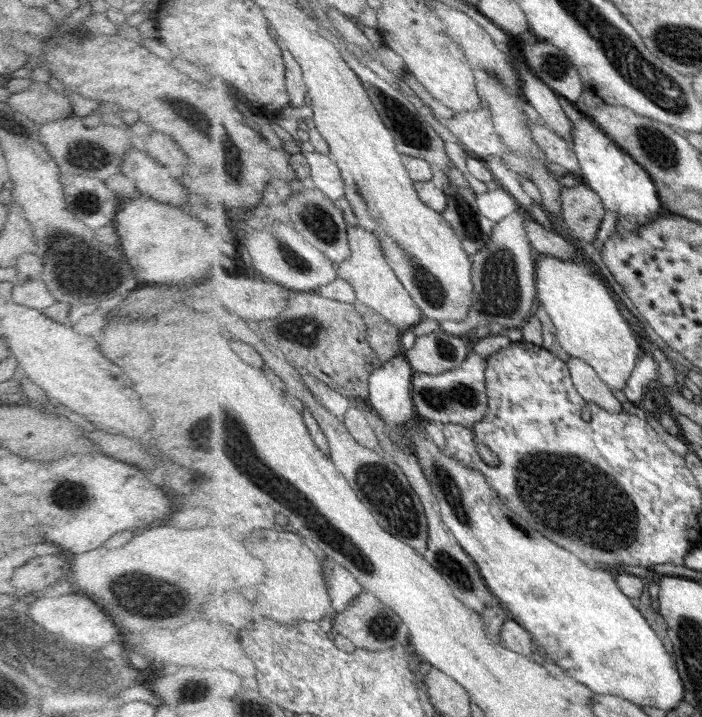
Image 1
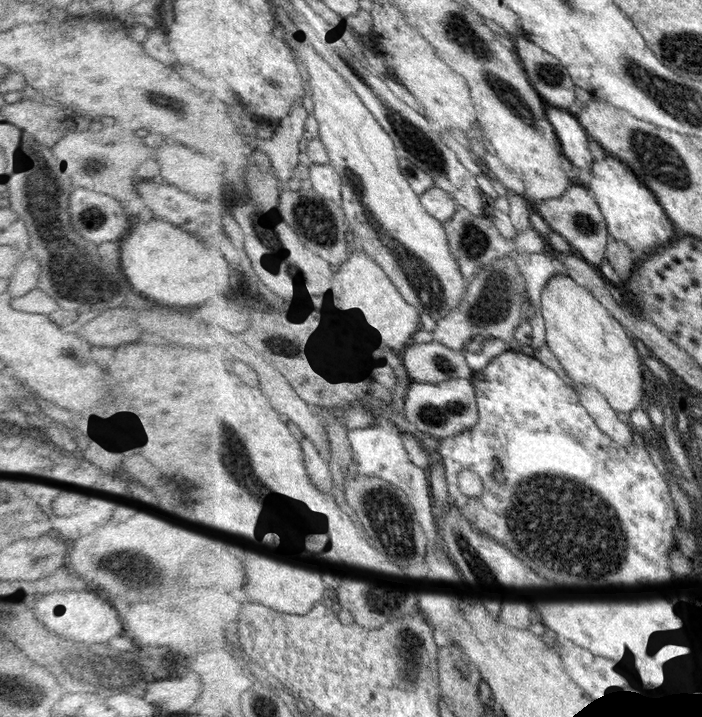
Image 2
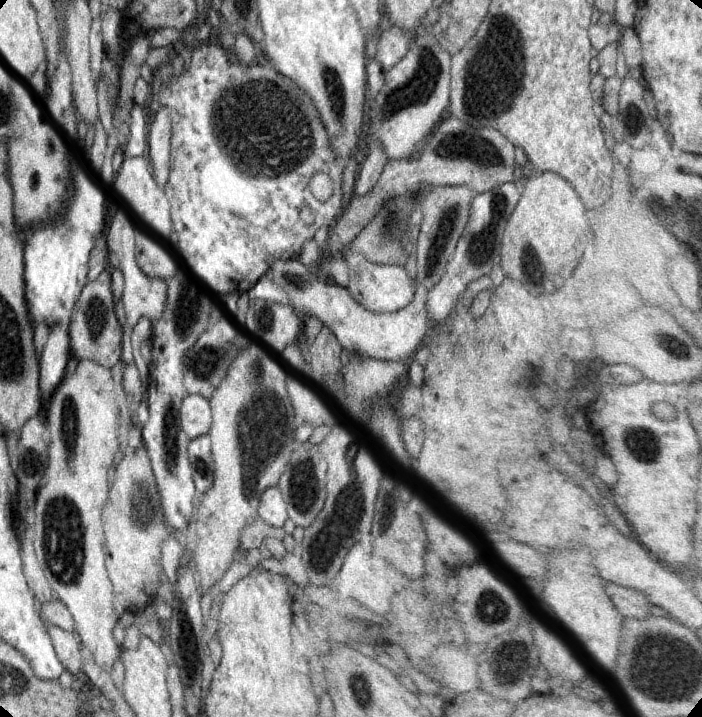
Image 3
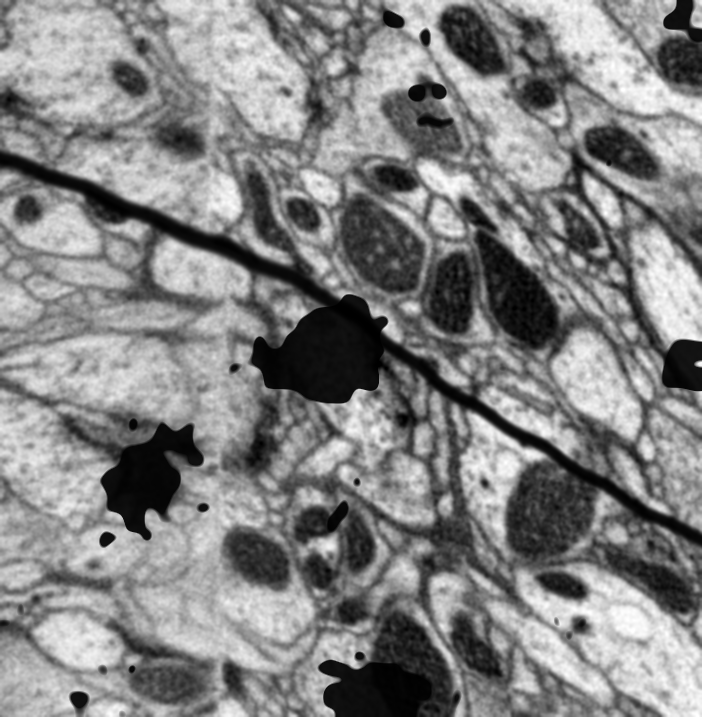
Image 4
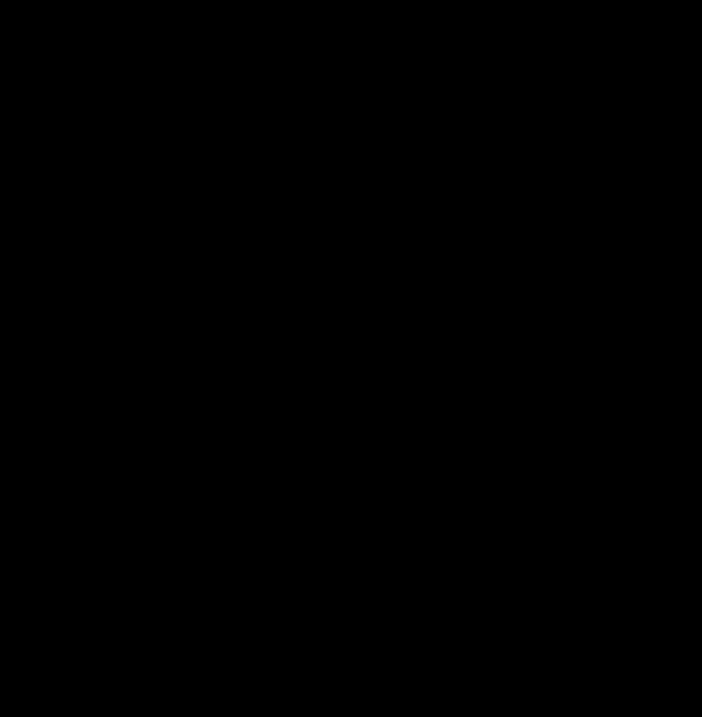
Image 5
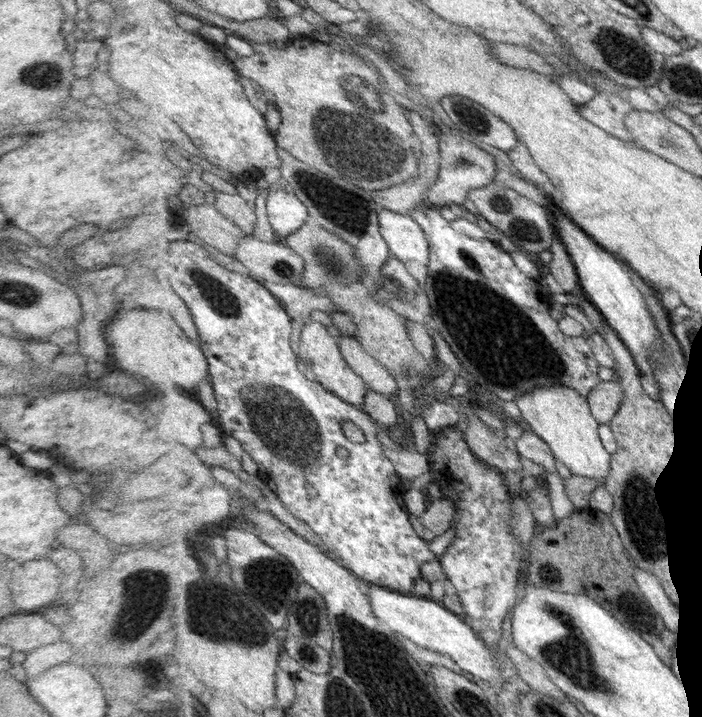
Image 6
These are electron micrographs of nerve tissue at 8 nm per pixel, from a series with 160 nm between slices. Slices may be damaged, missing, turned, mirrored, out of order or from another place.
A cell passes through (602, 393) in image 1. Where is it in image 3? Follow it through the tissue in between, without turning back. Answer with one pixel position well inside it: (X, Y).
(158, 146)

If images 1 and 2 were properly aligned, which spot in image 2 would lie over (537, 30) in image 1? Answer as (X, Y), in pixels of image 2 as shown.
(536, 34)

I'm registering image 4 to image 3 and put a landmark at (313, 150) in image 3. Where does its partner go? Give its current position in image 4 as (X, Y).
(510, 507)

